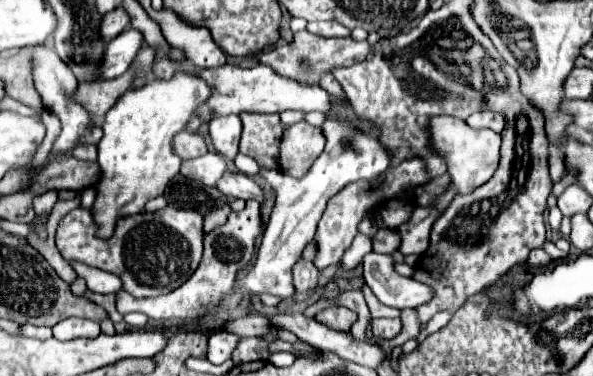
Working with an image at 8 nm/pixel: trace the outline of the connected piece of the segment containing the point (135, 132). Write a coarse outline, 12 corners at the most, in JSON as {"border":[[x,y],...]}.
{"border":[[197,76],[117,98],[97,146],[99,238],[179,174],[171,140],[211,94]]}

